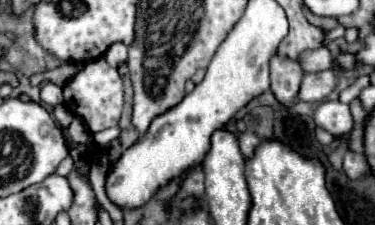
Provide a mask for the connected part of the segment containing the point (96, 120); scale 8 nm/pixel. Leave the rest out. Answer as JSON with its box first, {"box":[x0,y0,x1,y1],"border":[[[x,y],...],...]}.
{"box":[64,57,124,133],"border":[[[104,57],[90,61],[78,71],[72,81],[64,85],[64,105],[84,121],[90,133],[104,131],[108,127],[116,127],[120,121],[122,113],[122,99],[124,99],[124,89],[122,89],[122,79],[114,67],[106,63]]]}

